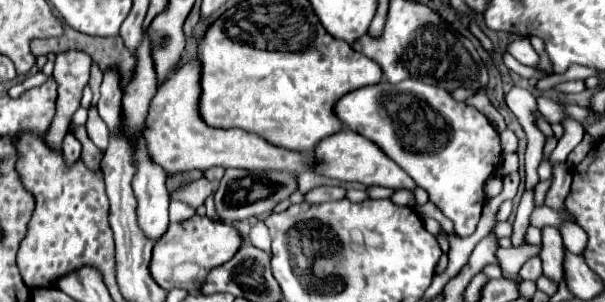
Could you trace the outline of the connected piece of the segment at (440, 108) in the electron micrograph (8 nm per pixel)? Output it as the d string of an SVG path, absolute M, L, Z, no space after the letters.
M408 80L396 86L380 82L376 86L364 86L362 90L348 92L344 98L340 98L340 102L336 102L336 114L344 126L386 150L386 154L392 156L392 160L396 160L398 166L430 194L430 202L434 202L454 222L454 234L458 238L474 234L486 202L484 184L496 172L502 152L500 134L482 112L466 102L456 102L452 94L440 86Z

